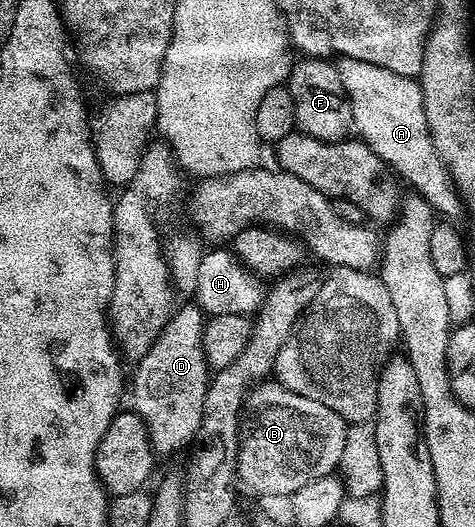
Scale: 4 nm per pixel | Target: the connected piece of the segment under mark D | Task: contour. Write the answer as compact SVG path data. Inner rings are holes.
M191 302L184 304L177 314L173 314L165 330L161 330L151 349L137 362L135 396L139 399L139 417L151 433L152 445L160 446L167 440L171 452L179 452L183 447L186 449L199 434L209 383L203 349L204 323L205 313L198 306ZM163 400L167 400L167 408L159 408Z

